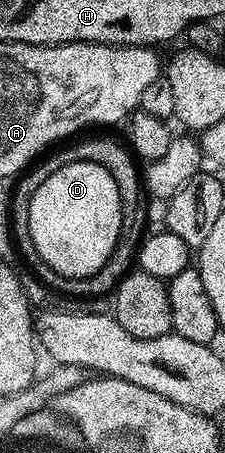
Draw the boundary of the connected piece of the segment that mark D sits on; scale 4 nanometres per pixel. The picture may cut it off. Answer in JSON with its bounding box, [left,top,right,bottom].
[28,161,122,279]

